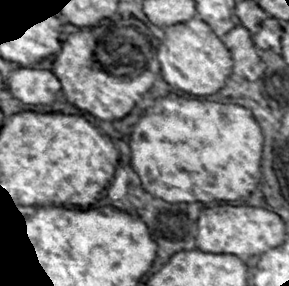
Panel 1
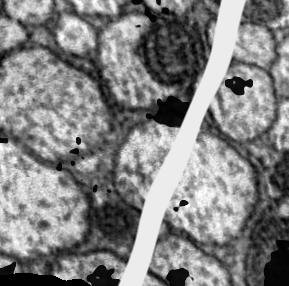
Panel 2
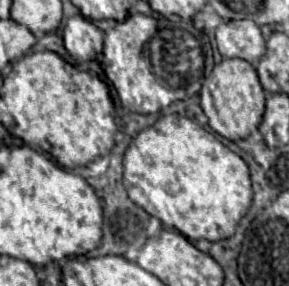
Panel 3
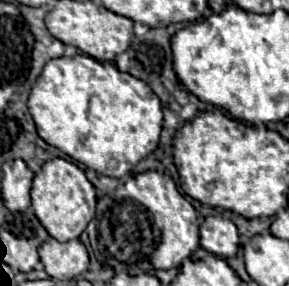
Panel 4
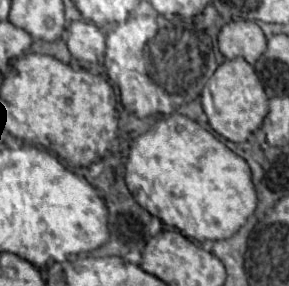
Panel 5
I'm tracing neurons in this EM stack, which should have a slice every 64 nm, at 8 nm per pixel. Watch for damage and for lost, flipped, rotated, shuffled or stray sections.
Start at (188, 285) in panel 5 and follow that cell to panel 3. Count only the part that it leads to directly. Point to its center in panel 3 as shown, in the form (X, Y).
(171, 257)

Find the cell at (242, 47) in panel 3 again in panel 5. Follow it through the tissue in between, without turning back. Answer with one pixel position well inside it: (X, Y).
(238, 40)

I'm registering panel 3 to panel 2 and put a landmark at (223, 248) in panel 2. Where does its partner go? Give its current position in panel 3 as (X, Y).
(215, 245)

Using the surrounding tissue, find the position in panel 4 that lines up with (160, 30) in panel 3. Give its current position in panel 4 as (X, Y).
(145, 257)

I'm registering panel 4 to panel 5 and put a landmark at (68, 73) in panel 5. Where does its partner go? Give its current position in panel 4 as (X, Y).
(230, 201)

